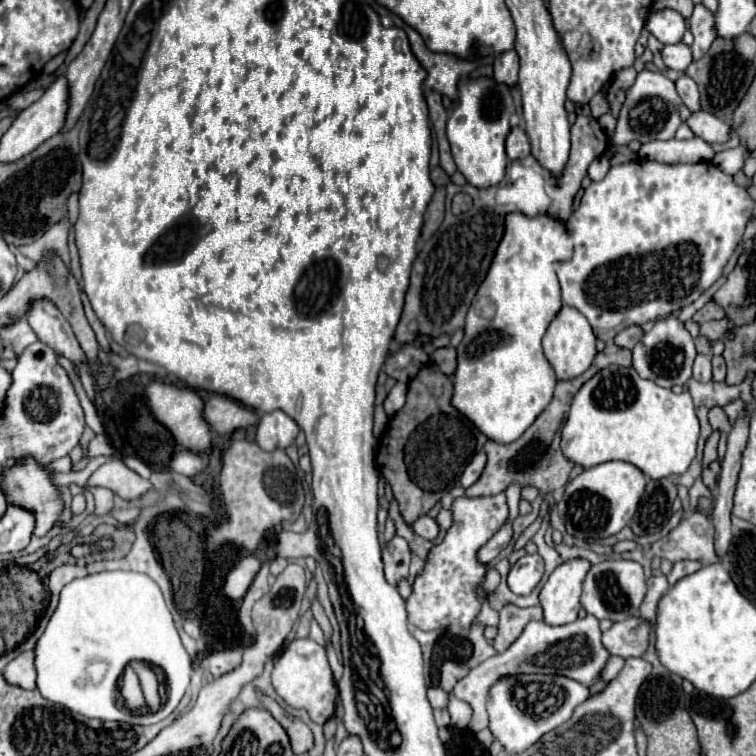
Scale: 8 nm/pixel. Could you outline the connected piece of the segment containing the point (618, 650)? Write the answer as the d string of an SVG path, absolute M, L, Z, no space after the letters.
M629 617L627 621L613 623L611 629L603 631L603 647L611 655L641 657L649 645L649 625L641 617Z

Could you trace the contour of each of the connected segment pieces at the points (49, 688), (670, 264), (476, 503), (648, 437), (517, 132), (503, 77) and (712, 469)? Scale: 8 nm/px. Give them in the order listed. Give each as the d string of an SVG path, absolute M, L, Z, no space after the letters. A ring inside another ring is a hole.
M115 564L107 571L67 583L43 635L35 643L37 689L51 703L101 721L151 725L169 717L185 695L193 671L159 585L139 571ZM131 661L165 665L167 701L157 713L133 715L117 707L117 681Z
M639 159L639 161L631 161L631 163L623 163L623 165L611 167L609 173L601 181L593 181L585 189L579 207L571 213L571 217L567 221L567 231L573 237L575 251L573 251L571 259L559 261L555 265L557 267L559 283L561 283L561 299L563 299L563 303L575 307L577 311L581 311L587 317L587 321L591 323L595 337L601 339L601 341L605 341L605 343L611 341L611 337L615 337L615 333L619 333L619 331L623 331L623 329L627 329L631 325L643 325L647 321L655 321L655 319L661 319L661 317L665 317L669 313L681 311L683 307L687 307L693 301L697 301L701 297L701 293L707 291L723 275L723 269L725 269L727 261L733 257L737 245L743 239L743 231L745 231L745 225L747 225L749 217L751 217L753 205L755 203L749 197L749 193L743 187L735 185L733 177L727 175L727 173L723 173L713 163L693 163L693 165L677 163L677 165L665 165L665 163L657 163L657 161Z
M505 493L491 497L459 497L451 505L453 525L441 543L431 547L427 563L413 583L413 593L407 599L409 623L421 631L433 631L441 627L469 629L481 611L481 599L477 589L483 587L487 565L477 559L477 551L501 529L507 521L509 509Z
M609 365L595 373L573 397L561 431L563 455L583 469L605 461L627 461L651 479L683 473L697 449L699 421L691 395L675 395L671 389L641 379L633 367Z
M513 127L509 137L507 137L507 157L511 161L515 159L523 159L531 153L531 145L529 145L529 137L521 127Z
M515 49L497 55L497 59L493 63L493 73L495 73L495 81L499 81L499 83L507 83L507 85L517 83L519 57L517 57Z
M713 461L709 467L705 467L705 469L703 469L703 475L701 475L701 477L703 477L703 483L705 483L711 491L715 491L719 471L721 471L721 465L719 465L717 461Z

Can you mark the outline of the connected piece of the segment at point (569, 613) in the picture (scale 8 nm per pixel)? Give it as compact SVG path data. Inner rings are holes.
M569 559L561 563L541 589L541 607L549 625L565 625L577 619L581 609L581 583L589 571L587 559Z

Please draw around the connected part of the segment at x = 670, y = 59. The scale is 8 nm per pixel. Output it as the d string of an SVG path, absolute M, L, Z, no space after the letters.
M683 41L681 43L673 43L673 45L665 45L663 51L661 51L661 55L663 55L665 65L669 69L679 71L679 73L683 73L689 67L689 63L693 61L691 59L691 47L685 45Z

